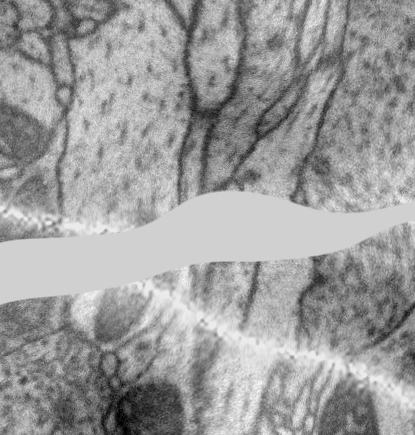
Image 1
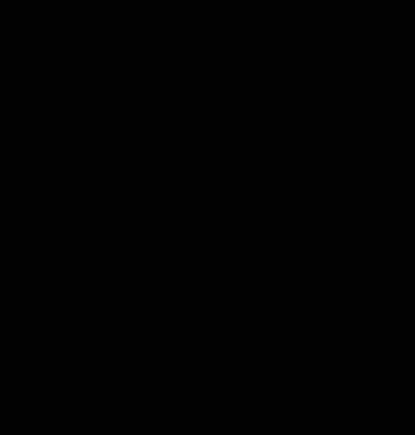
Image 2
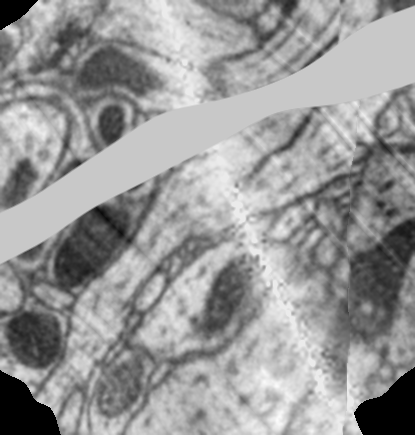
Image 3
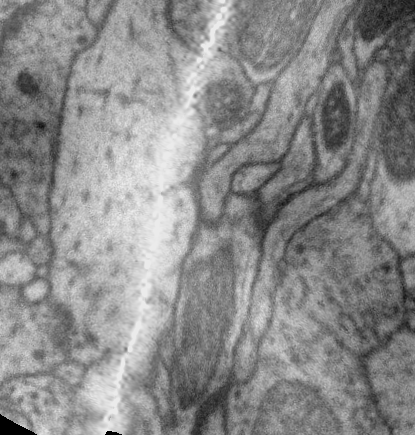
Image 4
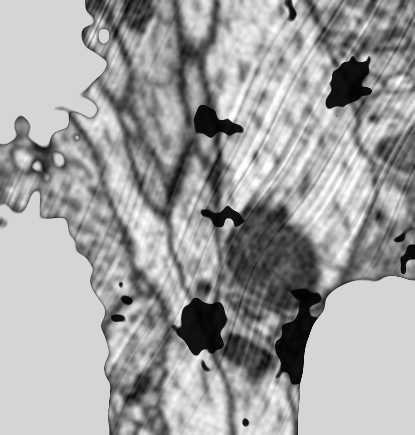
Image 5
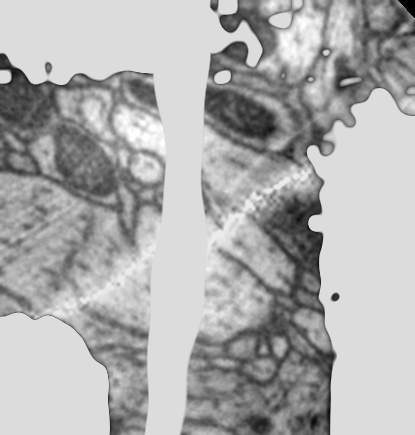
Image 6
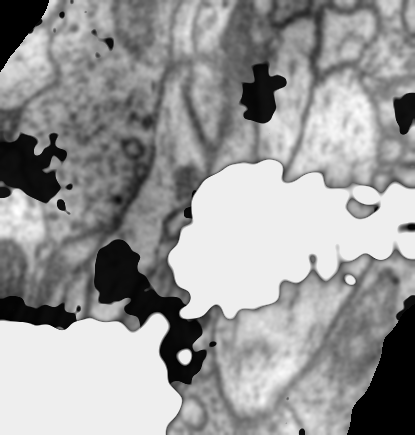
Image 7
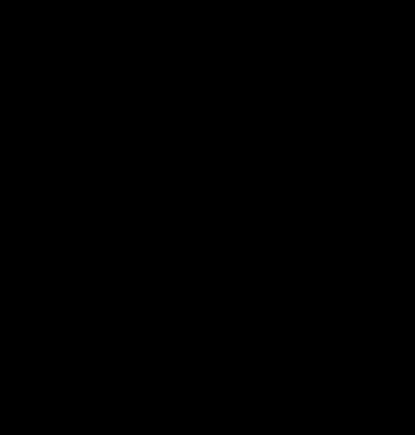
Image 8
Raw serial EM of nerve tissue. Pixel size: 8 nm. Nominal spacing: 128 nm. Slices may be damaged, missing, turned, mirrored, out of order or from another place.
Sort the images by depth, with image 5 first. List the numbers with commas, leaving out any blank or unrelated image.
5, 1, 7, 4, 6, 3

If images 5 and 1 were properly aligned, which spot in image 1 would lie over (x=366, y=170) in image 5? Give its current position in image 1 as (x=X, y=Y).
(x=65, y=154)

